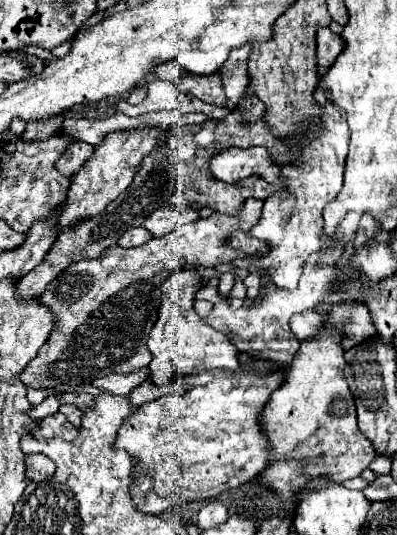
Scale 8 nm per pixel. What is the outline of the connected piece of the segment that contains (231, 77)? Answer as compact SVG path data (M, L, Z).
M248 45L232 49L228 55L228 61L220 69L220 77L224 83L226 97L228 97L228 109L234 109L238 105L240 95L250 83L246 63L248 63Z

